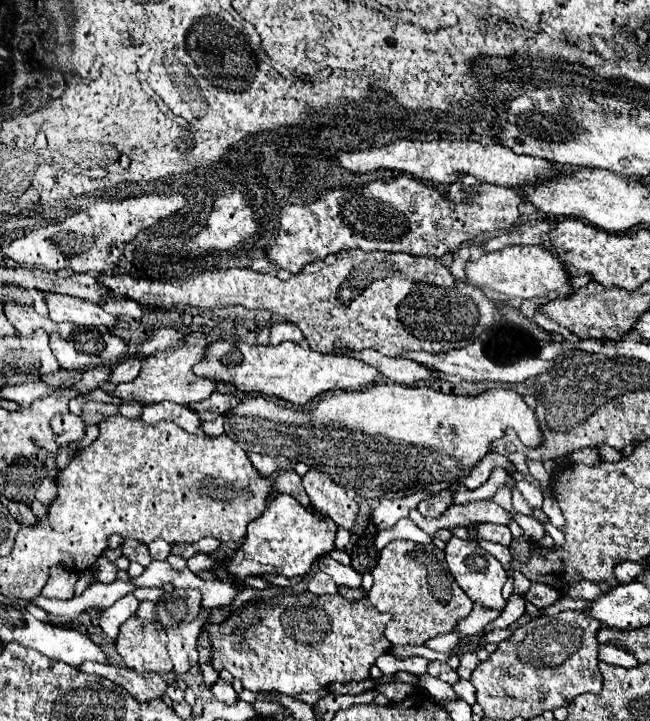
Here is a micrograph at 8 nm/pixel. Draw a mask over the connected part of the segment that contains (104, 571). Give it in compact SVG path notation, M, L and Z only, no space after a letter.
M99 556L95 566L91 568L91 572L93 572L95 580L99 580L103 584L111 584L115 580L115 576L111 576L111 574L117 572L117 566L113 562L109 562L105 556Z

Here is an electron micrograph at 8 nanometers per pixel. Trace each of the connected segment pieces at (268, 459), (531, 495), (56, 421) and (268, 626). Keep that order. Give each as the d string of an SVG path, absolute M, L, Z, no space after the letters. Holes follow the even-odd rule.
M247 454L251 464L255 466L255 470L259 472L259 476L269 478L271 474L283 470L289 462L285 462L283 458L275 458L275 456L259 456L259 454Z
M527 480L517 482L517 488L521 490L521 494L525 496L525 500L529 502L531 508L539 508L539 506L541 506L543 496L541 496L541 490L539 490L539 488L535 488L535 486L533 486L531 482L527 482Z
M57 414L51 418L51 428L55 432L56 441L74 442L85 436L85 424L75 414ZM59 426L59 430L57 430Z
M301 592L297 596L277 596L247 606L243 612L221 624L221 628L209 628L209 640L213 640L213 666L217 670L229 670L243 682L245 690L281 692L293 698L301 692L315 692L335 682L361 682L369 678L375 660L391 648L391 642L383 636L389 620L391 616L379 612L367 596L357 602L347 602L339 594L313 596L311 592Z

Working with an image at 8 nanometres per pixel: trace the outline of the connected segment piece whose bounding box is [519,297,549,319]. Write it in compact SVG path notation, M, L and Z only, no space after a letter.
M546 297L526 299L522 301L519 310L521 310L521 312L523 312L527 318L532 319L534 312L536 312L541 305L547 303L548 301L549 300Z

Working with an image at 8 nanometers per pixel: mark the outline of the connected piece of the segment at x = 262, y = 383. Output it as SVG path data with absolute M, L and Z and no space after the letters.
M217 340L209 344L203 360L193 366L193 372L199 378L233 384L239 392L275 396L293 406L305 406L315 396L329 390L361 390L363 386L375 384L375 380L379 378L375 368L369 368L359 360L349 360L347 356L321 354L293 342L281 342L277 346L259 346L241 340Z

